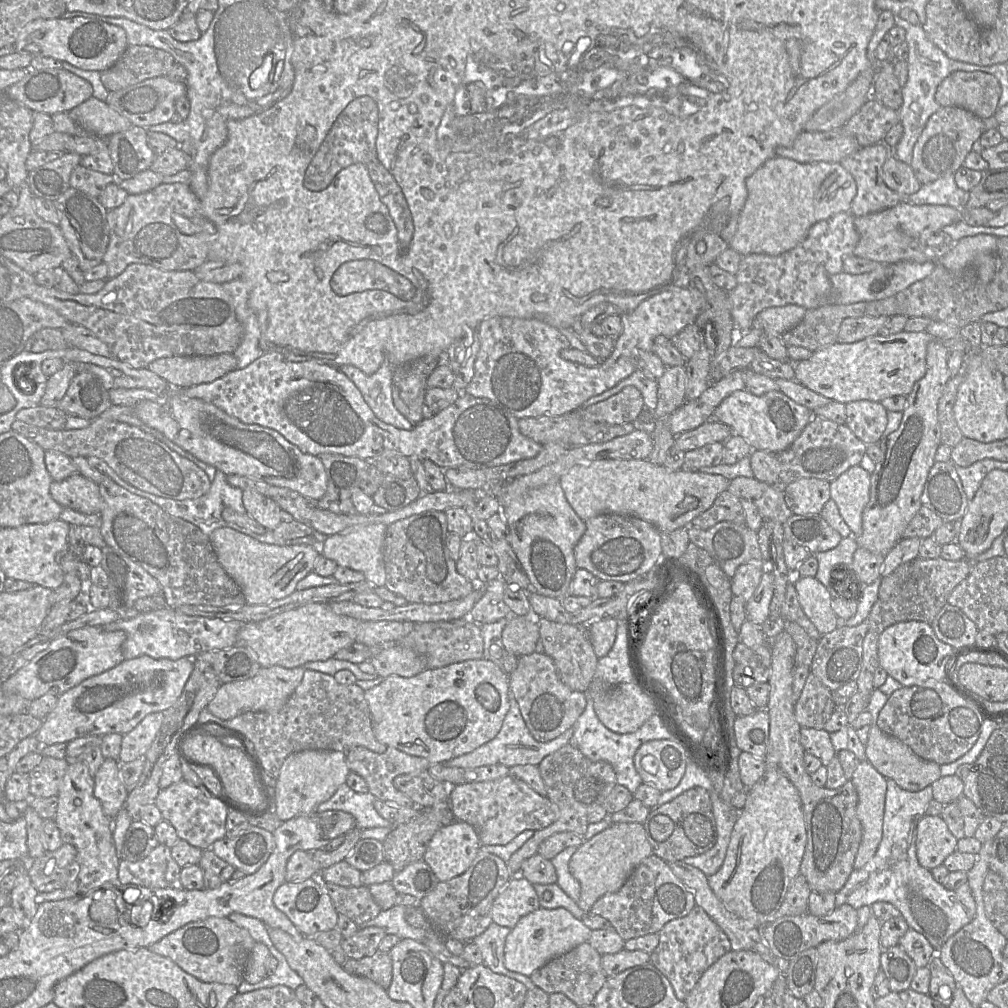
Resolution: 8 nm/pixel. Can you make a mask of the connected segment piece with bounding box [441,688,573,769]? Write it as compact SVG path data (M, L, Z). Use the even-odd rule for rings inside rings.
M510 688L508 691L508 698L510 701L509 711L507 712L503 720L499 733L492 740L476 748L470 753L447 760L441 764L448 767L456 767L462 769L477 768L481 766L494 764L502 764L508 768L516 765L526 765L526 764L538 766L544 757L554 753L561 747L570 743L570 740L573 736L573 727L567 729L560 736L550 741L547 742L537 741L529 732L525 724L525 721L522 717L519 704L515 699L515 696L513 692L510 690Z

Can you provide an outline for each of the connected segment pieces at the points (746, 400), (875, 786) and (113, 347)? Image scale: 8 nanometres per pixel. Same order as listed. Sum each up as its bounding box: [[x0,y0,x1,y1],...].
[[713,390,813,451],[850,761,887,870],[30,264,243,369]]

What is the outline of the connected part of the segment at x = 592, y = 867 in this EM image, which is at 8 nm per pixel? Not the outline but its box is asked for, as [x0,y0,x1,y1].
[569,823,652,913]

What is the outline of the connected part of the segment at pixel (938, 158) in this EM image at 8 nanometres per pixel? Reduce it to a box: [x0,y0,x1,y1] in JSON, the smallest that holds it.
[910,106,983,185]

